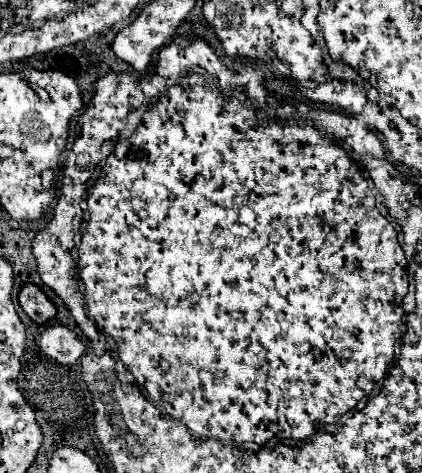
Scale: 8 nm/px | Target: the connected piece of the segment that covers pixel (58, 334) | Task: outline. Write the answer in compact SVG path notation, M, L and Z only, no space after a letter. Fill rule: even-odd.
M52 325L42 331L40 351L62 365L72 365L86 353L86 345L68 327Z

